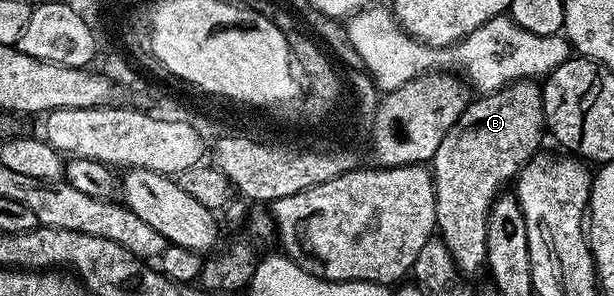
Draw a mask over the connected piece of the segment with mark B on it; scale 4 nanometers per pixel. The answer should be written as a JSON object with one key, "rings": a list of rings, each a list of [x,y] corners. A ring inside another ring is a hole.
{"rings":[[[536,80],[512,82],[500,90],[485,93],[484,98],[473,97],[468,107],[458,116],[454,128],[442,136],[438,152],[434,152],[430,163],[432,183],[436,189],[436,230],[440,241],[444,242],[454,256],[454,264],[461,274],[471,276],[485,269],[488,261],[486,252],[486,220],[492,201],[504,186],[513,181],[520,169],[541,149],[540,141],[546,138],[544,120],[544,91]]]}

